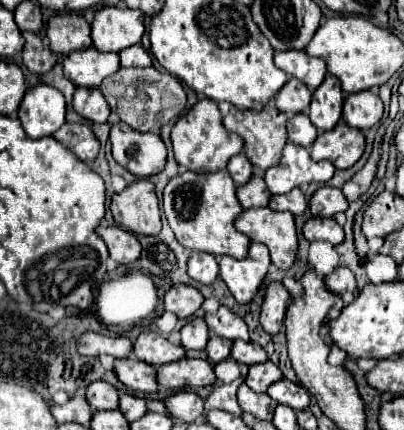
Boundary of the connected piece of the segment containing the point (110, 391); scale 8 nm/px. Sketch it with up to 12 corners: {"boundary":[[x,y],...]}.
{"boundary":[[107,382],[85,388],[93,410],[117,410],[119,394]]}

